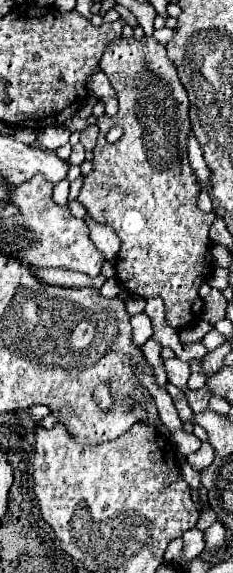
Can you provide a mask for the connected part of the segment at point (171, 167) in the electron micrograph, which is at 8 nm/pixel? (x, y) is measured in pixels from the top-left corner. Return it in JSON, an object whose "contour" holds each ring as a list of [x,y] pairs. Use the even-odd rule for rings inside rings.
{"contour":[[[143,37],[141,41],[135,41],[135,39],[115,39],[115,43],[111,43],[111,47],[107,47],[107,51],[103,53],[103,59],[101,59],[101,67],[103,67],[103,73],[109,77],[111,85],[115,87],[117,91],[117,99],[119,99],[119,113],[115,117],[99,117],[99,137],[97,137],[97,145],[93,149],[93,171],[89,175],[83,177],[83,187],[81,187],[81,193],[79,193],[79,203],[83,203],[89,211],[89,215],[93,217],[95,223],[99,225],[107,225],[111,227],[119,239],[121,239],[121,251],[119,251],[119,257],[117,257],[117,263],[115,263],[115,269],[117,269],[117,279],[121,283],[123,289],[127,289],[129,293],[133,295],[139,295],[143,299],[149,299],[149,297],[163,297],[165,301],[165,311],[167,311],[167,319],[171,323],[171,327],[175,329],[183,329],[185,325],[189,325],[191,321],[197,321],[199,315],[201,315],[201,309],[203,309],[203,299],[199,297],[199,287],[207,281],[207,277],[211,275],[209,273],[209,267],[211,267],[211,261],[213,261],[213,241],[209,239],[209,229],[213,225],[213,221],[217,219],[217,213],[211,211],[211,213],[203,213],[199,207],[197,207],[197,193],[199,193],[199,183],[197,183],[197,177],[187,161],[187,149],[185,149],[185,135],[189,135],[191,131],[191,123],[189,123],[189,117],[187,117],[187,111],[189,111],[189,97],[187,97],[187,91],[185,87],[181,85],[179,77],[177,77],[177,69],[175,65],[169,61],[167,57],[167,51],[161,43],[157,43],[153,37]],[[111,127],[121,127],[123,129],[123,137],[117,141],[117,143],[109,143],[105,137],[107,137],[107,129]]]}

